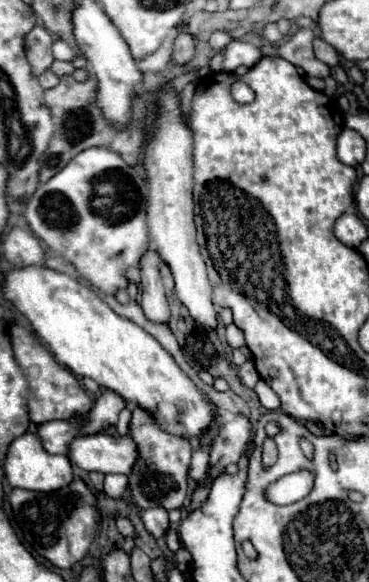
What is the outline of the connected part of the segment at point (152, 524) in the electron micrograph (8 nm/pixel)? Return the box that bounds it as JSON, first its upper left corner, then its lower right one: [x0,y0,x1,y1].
[142,507,168,539]

